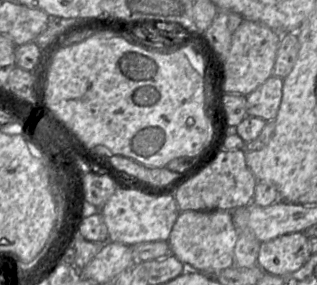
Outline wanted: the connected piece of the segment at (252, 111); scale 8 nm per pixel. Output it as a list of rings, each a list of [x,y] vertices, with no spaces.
[[[271,76],[246,97],[247,116],[274,121],[282,99],[283,79]]]

